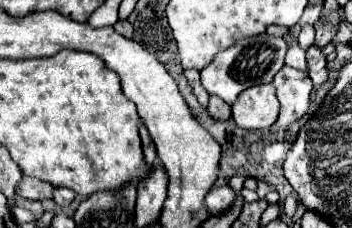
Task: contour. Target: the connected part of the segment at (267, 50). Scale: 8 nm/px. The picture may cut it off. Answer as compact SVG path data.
M257 34L253 38L243 38L229 46L227 50L213 56L213 60L201 70L201 82L209 94L217 94L227 104L233 104L237 96L255 86L255 84L267 84L273 80L273 76L283 68L287 44L283 38L275 38L269 34Z

